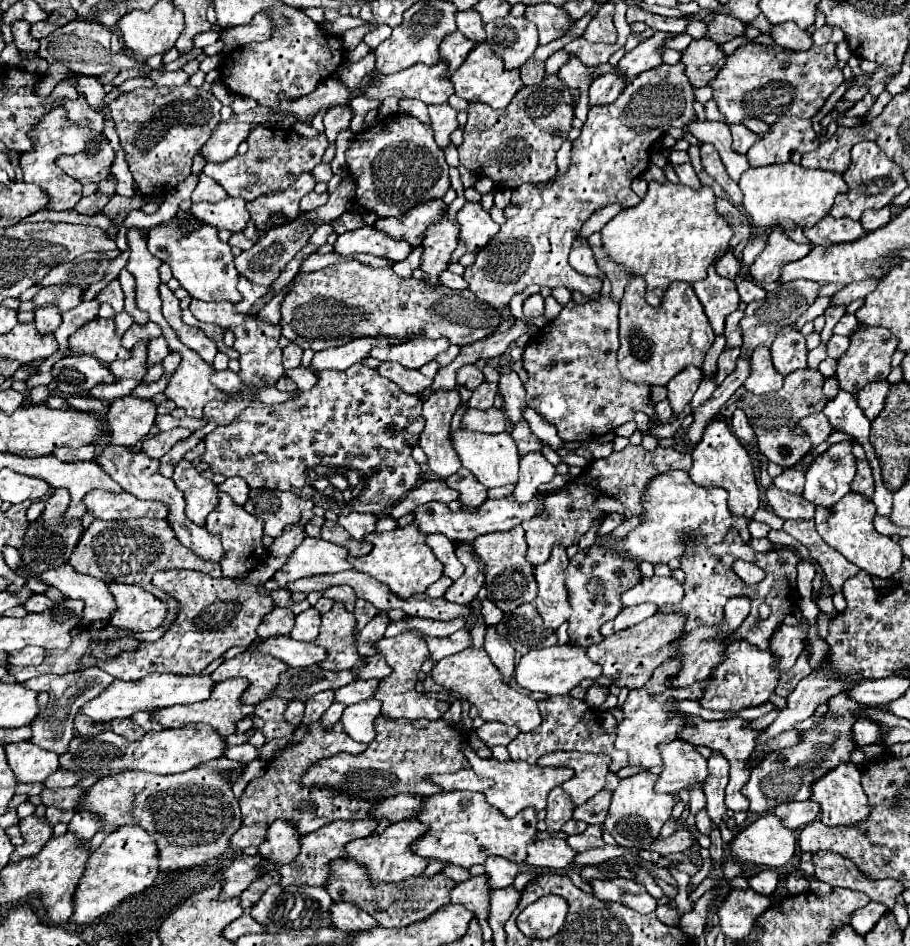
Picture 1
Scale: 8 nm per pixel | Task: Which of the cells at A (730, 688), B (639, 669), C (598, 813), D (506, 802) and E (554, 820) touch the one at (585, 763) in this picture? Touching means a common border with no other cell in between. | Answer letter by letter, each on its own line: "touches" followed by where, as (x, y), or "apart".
A: apart
B: apart
C: touches (590, 798)
D: touches (559, 766)
E: touches (569, 795)

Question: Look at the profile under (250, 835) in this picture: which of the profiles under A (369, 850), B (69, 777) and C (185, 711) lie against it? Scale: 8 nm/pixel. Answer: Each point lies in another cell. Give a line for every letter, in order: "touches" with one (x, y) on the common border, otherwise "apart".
A: apart
B: apart
C: apart

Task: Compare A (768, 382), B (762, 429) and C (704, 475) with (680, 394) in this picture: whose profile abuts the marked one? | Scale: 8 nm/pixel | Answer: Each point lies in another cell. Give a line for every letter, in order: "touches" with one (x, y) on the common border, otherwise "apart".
A: apart
B: apart
C: apart

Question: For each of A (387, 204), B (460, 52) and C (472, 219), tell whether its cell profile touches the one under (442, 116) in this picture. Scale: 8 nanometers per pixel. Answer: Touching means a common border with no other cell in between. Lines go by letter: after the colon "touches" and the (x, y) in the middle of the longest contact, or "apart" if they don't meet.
A: touches (434, 137)
B: apart
C: apart

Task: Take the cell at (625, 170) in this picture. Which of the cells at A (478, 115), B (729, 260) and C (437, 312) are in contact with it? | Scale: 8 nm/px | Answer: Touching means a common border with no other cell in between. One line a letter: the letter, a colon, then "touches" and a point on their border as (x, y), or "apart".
A: touches (530, 183)
B: apart
C: touches (485, 301)

